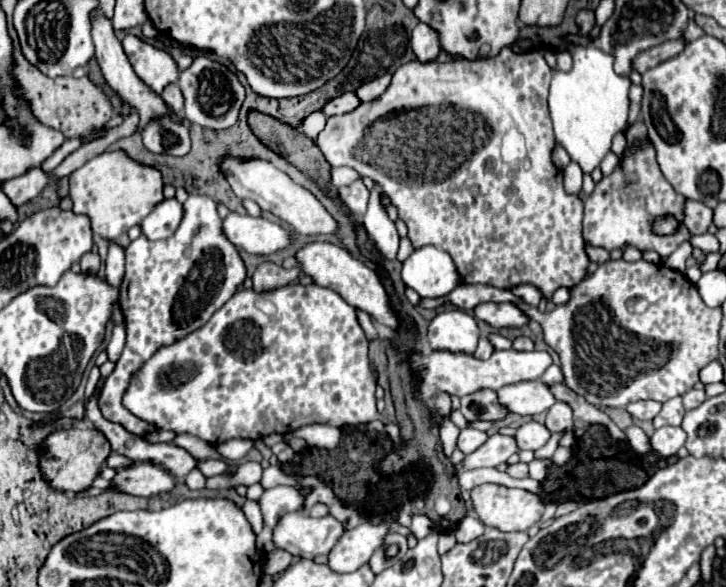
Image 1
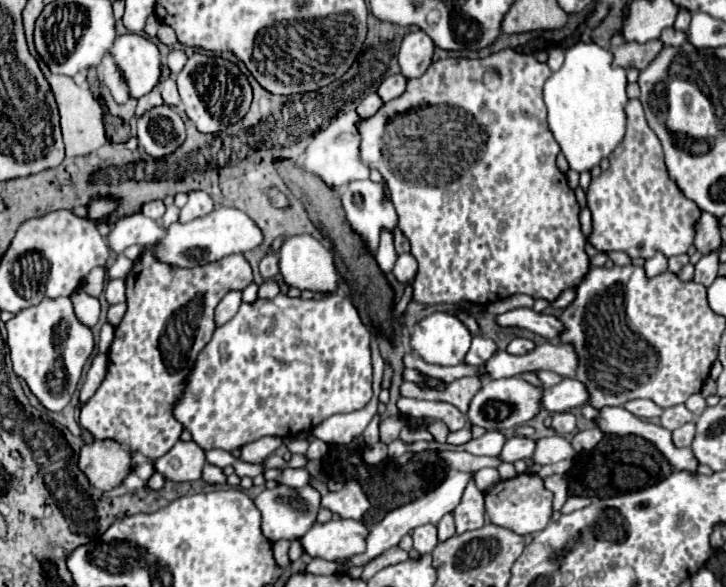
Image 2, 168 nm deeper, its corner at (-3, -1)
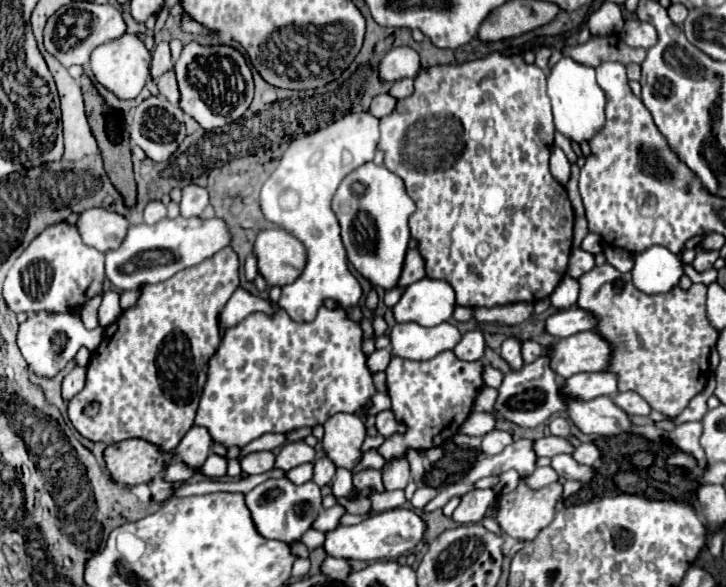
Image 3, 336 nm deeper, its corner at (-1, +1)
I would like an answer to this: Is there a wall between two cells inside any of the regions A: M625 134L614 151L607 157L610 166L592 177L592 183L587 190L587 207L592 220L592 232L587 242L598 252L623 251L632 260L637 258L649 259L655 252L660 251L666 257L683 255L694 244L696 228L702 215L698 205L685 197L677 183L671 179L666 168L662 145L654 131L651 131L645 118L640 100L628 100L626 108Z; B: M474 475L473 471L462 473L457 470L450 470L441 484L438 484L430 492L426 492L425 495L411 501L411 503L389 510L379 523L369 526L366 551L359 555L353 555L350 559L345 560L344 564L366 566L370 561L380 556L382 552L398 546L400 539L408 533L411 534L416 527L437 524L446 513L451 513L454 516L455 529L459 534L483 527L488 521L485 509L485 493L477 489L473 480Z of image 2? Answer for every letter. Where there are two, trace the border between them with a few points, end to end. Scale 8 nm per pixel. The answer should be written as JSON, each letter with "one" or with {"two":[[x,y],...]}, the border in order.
{"A":"one","B":{"two":[[472,479],[465,487],[460,501],[451,511],[451,514]]}}

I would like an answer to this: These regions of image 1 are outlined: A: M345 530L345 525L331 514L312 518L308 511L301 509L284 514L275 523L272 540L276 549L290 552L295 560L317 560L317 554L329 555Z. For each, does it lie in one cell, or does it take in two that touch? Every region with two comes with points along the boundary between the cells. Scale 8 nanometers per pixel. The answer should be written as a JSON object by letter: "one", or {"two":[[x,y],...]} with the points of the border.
{"A":"one"}

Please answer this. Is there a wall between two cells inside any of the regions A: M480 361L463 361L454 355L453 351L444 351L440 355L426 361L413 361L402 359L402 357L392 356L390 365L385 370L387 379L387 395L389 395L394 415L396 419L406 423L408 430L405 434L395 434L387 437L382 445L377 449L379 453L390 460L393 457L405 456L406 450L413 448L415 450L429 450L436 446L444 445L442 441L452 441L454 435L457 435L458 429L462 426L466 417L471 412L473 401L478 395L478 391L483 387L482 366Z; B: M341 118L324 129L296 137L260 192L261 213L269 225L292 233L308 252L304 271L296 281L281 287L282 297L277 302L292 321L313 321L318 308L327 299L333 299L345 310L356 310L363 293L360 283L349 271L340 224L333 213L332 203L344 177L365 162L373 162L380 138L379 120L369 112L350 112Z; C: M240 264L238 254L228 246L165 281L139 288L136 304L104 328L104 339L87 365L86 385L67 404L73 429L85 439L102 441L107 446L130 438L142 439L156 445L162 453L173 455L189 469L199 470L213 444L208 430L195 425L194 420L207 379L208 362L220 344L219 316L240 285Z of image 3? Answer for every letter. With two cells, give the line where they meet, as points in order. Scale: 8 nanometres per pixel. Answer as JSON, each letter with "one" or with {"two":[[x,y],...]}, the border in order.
{"A":"one","B":"one","C":{"two":[[194,424],[181,437],[179,443],[170,454]]}}

